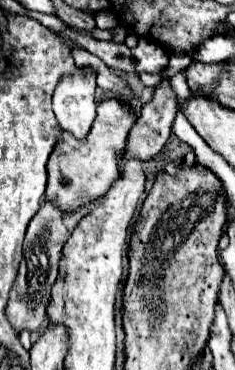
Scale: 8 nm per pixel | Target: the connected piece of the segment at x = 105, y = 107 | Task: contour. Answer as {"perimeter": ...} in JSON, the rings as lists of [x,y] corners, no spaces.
{"perimeter":[[[105,99],[97,105],[97,117],[93,121],[93,127],[91,127],[91,133],[83,139],[83,141],[77,141],[71,133],[67,131],[61,131],[59,133],[59,139],[53,147],[53,153],[47,161],[47,199],[53,199],[61,211],[73,211],[77,209],[79,205],[83,205],[85,201],[93,199],[93,197],[99,197],[103,193],[109,191],[109,185],[113,185],[113,181],[117,181],[117,163],[119,163],[119,157],[121,153],[125,151],[125,145],[127,145],[127,137],[129,137],[129,129],[137,123],[137,117],[133,117],[133,113],[129,113],[129,109],[125,109],[125,105],[121,105],[121,101],[117,99]]]}

